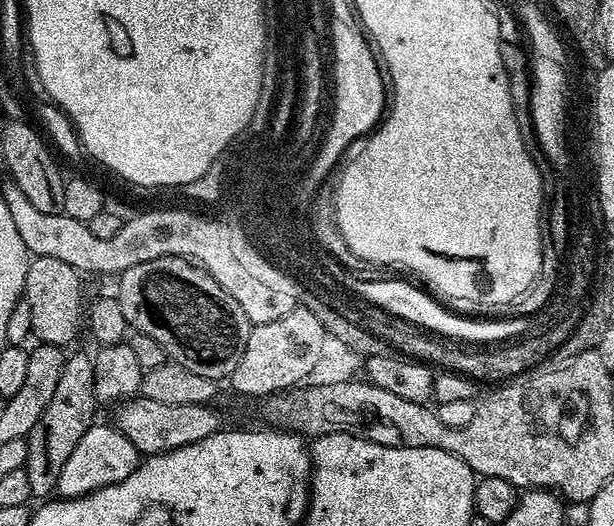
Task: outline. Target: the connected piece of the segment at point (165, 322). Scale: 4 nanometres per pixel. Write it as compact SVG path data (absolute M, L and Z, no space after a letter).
M163 256L150 262L142 262L138 266L130 266L130 270L119 273L120 292L118 299L122 306L122 314L126 314L126 322L135 331L150 334L162 350L166 350L169 361L186 366L186 370L194 370L194 374L202 374L217 382L231 377L234 366L238 366L238 358L242 358L242 350L246 350L246 338L253 327L242 306L214 282L212 275L205 268L184 260L180 256Z

